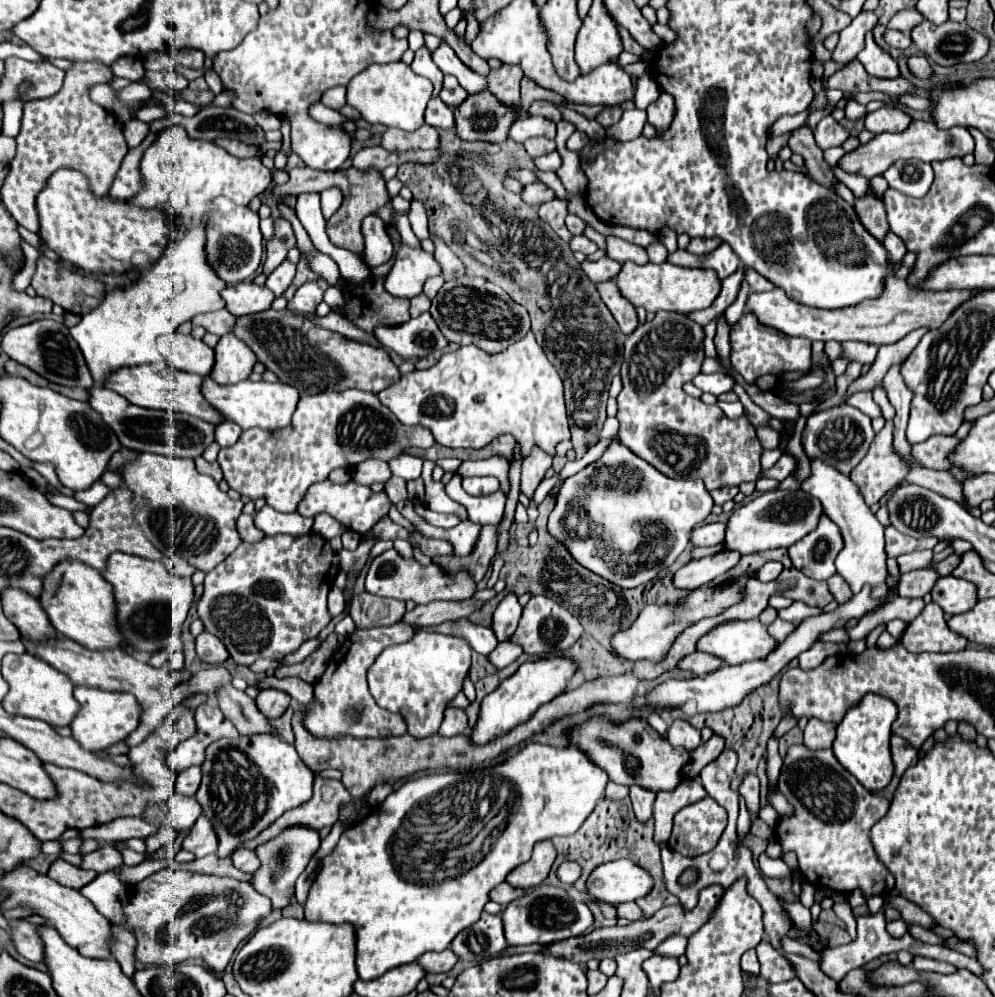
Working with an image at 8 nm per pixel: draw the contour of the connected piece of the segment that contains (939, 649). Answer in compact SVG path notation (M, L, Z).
M928 603L922 613L908 623L900 643L910 653L946 653L946 651L962 651L968 643L966 637L952 633L944 621L944 613L938 609L936 603Z

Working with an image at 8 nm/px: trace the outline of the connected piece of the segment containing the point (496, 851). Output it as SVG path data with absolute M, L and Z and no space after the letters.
M528 743L522 747L516 755L504 759L502 763L494 767L484 767L484 769L474 769L474 771L464 771L464 773L432 773L416 779L408 779L400 789L396 789L392 795L386 797L384 803L374 807L372 813L368 813L360 823L352 825L346 829L336 845L336 849L322 859L322 869L318 871L316 879L310 885L310 893L304 905L304 913L308 921L328 921L328 923L352 923L358 933L358 943L356 943L356 967L358 975L364 981L376 979L384 975L386 971L406 965L416 961L420 955L426 951L444 951L450 947L452 939L466 927L474 925L480 919L480 913L484 911L484 905L490 901L488 893L506 881L506 875L516 869L518 865L526 863L532 855L532 847L538 841L552 839L556 835L572 835L580 825L586 821L586 817L594 811L596 803L604 797L604 787L608 783L608 775L598 769L590 759L576 747L550 747L550 745L540 745L540 743Z

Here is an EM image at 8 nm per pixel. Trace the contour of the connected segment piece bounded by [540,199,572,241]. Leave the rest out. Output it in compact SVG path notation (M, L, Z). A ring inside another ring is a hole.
M552 199L552 201L540 205L540 219L546 221L564 241L570 241L570 239L572 239L572 233L570 233L570 231L566 229L566 225L564 225L566 215L568 215L568 211L566 211L566 201Z

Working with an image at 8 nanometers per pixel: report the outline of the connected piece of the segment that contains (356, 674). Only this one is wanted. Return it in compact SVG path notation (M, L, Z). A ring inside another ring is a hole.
M396 623L390 627L372 627L372 629L356 629L346 637L336 657L330 659L326 673L314 683L314 701L306 705L306 713L302 725L308 733L318 739L340 739L344 735L366 739L366 737L394 737L404 735L408 727L404 725L404 717L398 713L388 713L388 709L380 709L374 697L370 695L366 673L372 667L372 661L382 653L384 647L394 643L404 643L414 637L414 627Z

